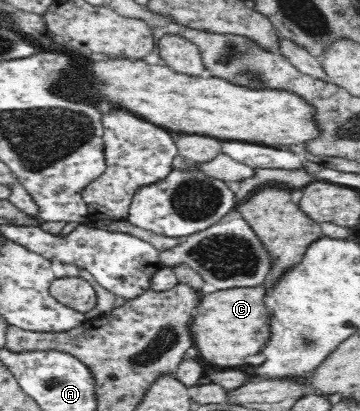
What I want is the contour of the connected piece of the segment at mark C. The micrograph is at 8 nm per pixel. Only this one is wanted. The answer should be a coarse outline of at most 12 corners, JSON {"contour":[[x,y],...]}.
{"contour":[[267,291],[204,294],[192,320],[199,358],[241,366],[267,344]]}

